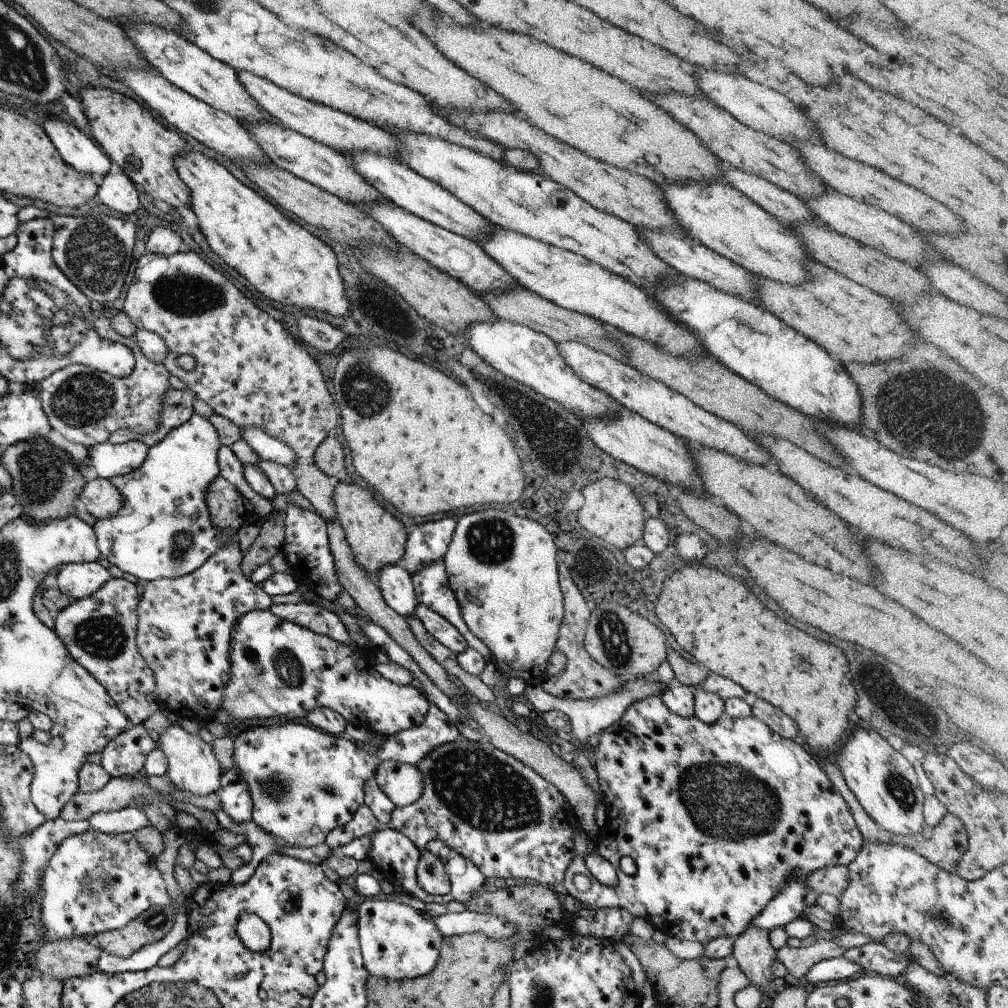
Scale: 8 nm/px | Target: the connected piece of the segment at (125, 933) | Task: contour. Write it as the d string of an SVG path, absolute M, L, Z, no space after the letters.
M172 904L150 906L123 928L95 935L101 952L127 958L143 945L163 938L172 927L175 907Z

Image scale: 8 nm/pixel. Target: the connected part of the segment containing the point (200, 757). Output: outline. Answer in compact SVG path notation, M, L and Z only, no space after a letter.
M176 722L166 726L158 735L157 748L163 753L167 763L164 775L175 789L185 790L193 796L207 796L218 790L223 770L209 743L205 743L198 734L189 734Z

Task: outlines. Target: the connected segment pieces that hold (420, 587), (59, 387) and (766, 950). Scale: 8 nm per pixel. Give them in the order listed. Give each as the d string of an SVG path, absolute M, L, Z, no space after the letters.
M442 560L421 566L410 578L413 582L413 591L417 603L423 604L423 606L447 620L461 634L471 650L475 650L486 663L490 662L491 654L489 650L483 642L471 634L465 622L461 619L458 603L448 586Z
M96 319L93 328L100 339L110 339L131 350L135 360L133 370L125 378L114 378L81 364L67 364L60 370L49 372L47 378L43 378L34 389L49 427L66 441L81 444L85 449L108 441L111 432L119 428L129 428L133 434L139 435L155 433L159 424L157 416L161 412L159 400L163 398L163 392L170 388L167 381L170 375L161 363L147 360L135 346L133 338L114 332L109 319Z
M755 925L746 926L731 945L731 956L737 964L739 974L745 974L750 984L760 986L764 1007L777 989L778 982L771 979L769 966L775 961L775 949L770 945L768 932Z

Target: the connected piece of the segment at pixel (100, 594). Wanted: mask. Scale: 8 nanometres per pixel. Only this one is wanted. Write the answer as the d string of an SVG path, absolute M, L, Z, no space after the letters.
M109 578L94 594L89 597L75 600L67 604L54 619L53 631L59 641L65 646L67 653L77 662L101 687L107 692L112 702L118 710L133 725L141 725L150 715L161 709L156 697L153 674L139 656L137 646L135 646L135 630L137 625L138 596L135 584L123 580L123 578Z

